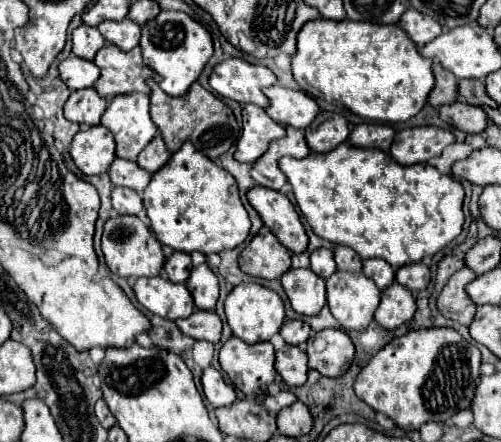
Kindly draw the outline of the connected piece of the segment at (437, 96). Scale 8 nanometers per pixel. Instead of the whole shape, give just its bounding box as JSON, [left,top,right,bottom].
[429,60,457,108]

